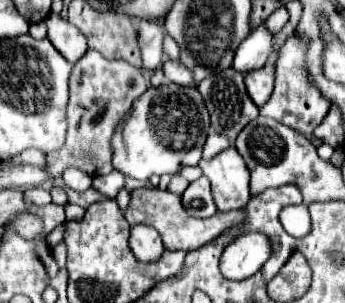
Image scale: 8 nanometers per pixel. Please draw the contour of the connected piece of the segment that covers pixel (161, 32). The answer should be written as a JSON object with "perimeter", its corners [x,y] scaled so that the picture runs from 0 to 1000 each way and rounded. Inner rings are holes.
{"perimeter":[[[409,66],[403,73],[403,112],[397,139],[414,185],[414,218],[432,231],[467,224],[467,185],[472,185],[472,125],[478,125],[478,86],[443,66]]]}

